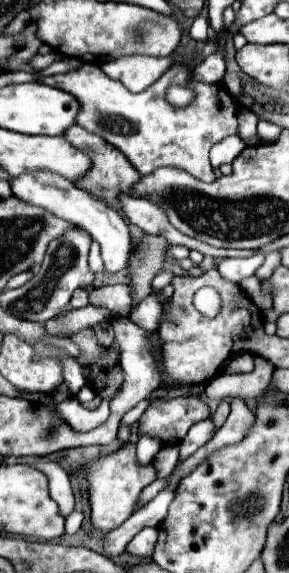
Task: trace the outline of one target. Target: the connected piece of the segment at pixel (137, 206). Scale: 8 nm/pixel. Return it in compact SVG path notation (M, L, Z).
M120 194L120 212L138 228L142 228L146 234L162 236L168 244L186 246L188 250L198 250L204 256L212 254L254 254L256 250L216 250L212 246L204 246L202 242L196 242L194 238L188 238L180 234L170 222L164 218L164 210L160 210L156 204L148 200L136 200L130 198L130 194Z

